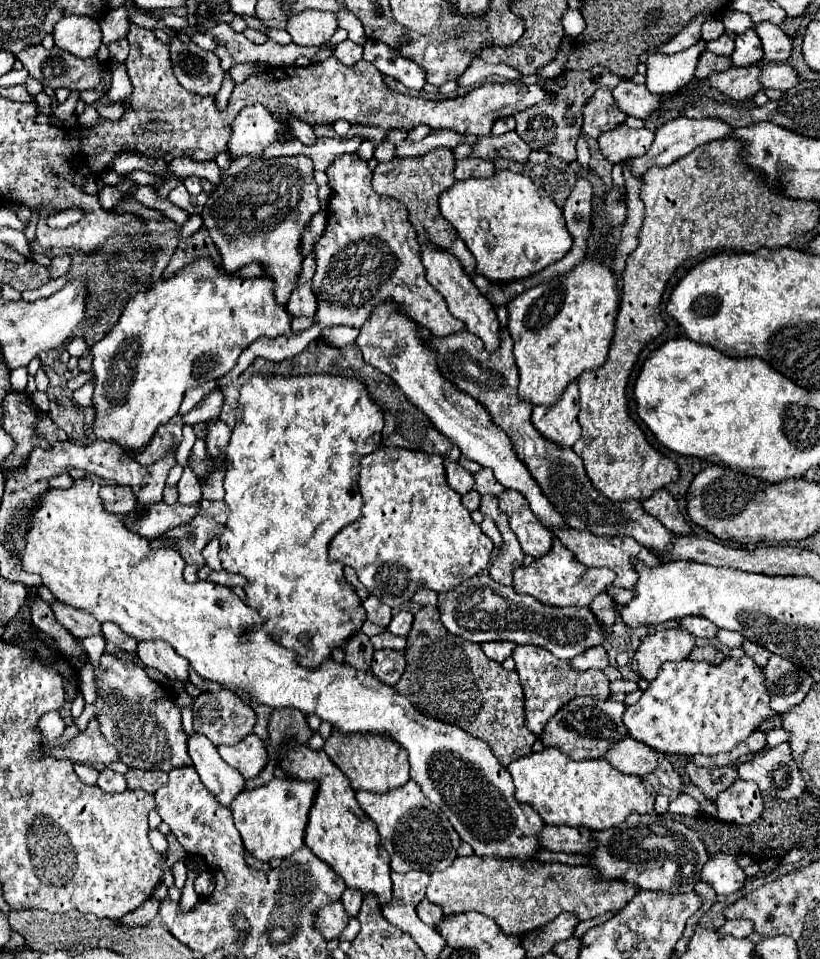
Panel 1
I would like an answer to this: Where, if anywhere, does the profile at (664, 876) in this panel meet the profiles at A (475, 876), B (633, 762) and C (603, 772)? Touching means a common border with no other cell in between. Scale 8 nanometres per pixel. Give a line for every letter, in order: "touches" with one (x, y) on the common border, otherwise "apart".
A: touches (617, 880)
B: apart
C: touches (624, 820)

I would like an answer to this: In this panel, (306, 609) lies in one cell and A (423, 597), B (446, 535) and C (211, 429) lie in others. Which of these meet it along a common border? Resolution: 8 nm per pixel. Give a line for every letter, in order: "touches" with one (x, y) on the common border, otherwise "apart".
A: apart
B: touches (361, 508)
C: touches (226, 448)

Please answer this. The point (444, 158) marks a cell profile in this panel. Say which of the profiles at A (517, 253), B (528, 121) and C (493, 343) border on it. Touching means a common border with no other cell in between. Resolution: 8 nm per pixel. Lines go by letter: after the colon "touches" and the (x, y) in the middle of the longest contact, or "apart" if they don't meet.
A: touches (454, 227)
B: apart
C: touches (451, 254)

